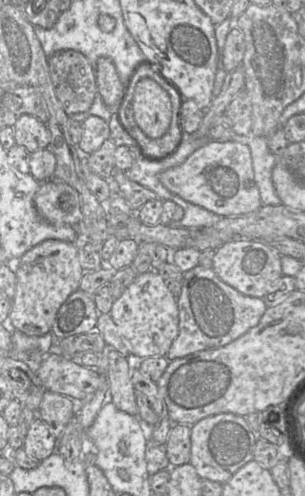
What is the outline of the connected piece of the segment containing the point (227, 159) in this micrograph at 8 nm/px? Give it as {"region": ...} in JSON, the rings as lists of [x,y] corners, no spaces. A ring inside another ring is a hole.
{"region":[[[209,140],[194,151],[182,164],[163,171],[159,175],[159,180],[171,193],[221,217],[244,215],[256,211],[262,206],[259,189],[254,180],[250,148],[238,142]]]}

